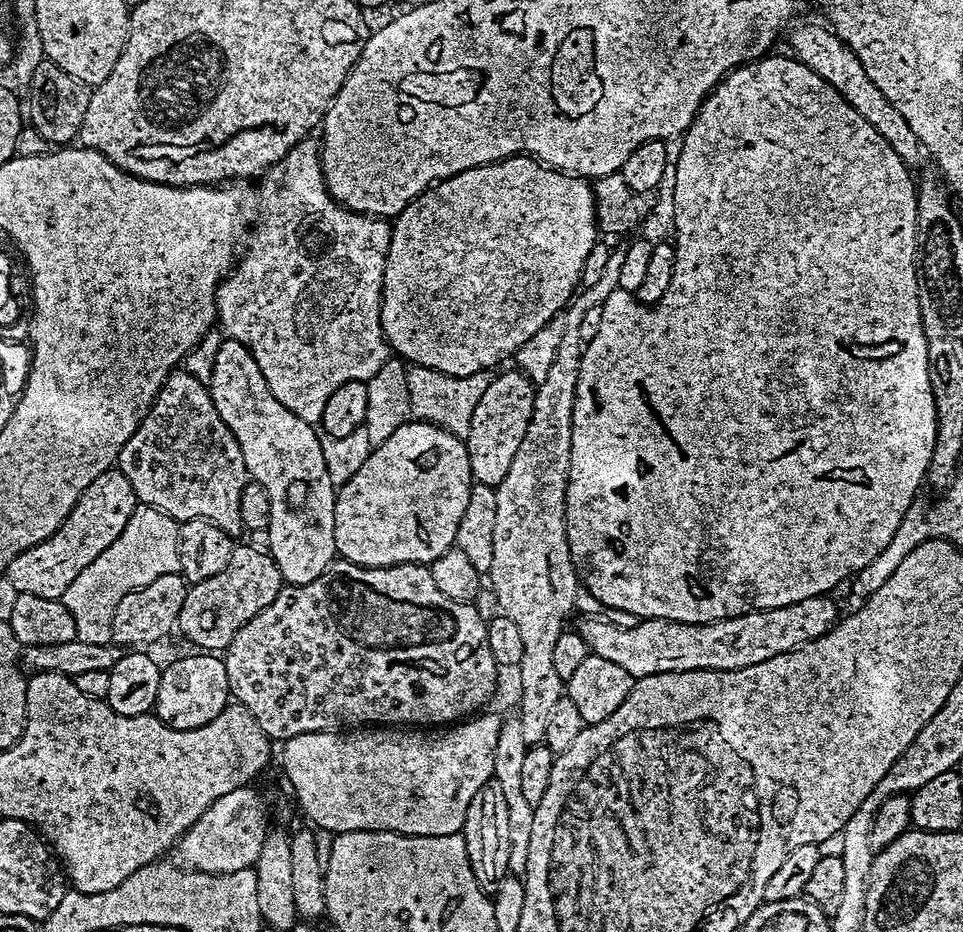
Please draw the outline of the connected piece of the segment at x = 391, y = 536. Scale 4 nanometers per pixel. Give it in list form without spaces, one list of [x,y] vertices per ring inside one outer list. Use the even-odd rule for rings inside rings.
[[[413,419],[398,426],[396,430],[381,445],[373,447],[361,469],[348,482],[338,488],[332,506],[332,538],[334,548],[343,559],[350,564],[360,564],[363,568],[388,568],[392,564],[422,564],[429,566],[440,555],[446,554],[455,542],[458,522],[466,509],[467,498],[474,485],[472,471],[468,462],[468,446],[461,437],[448,433],[437,425],[427,424],[421,420]]]

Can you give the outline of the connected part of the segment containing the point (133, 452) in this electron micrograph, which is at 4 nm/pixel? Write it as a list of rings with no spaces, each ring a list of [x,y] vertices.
[[[173,370],[164,379],[164,385],[158,390],[154,402],[140,420],[134,434],[130,434],[130,442],[122,446],[116,456],[116,464],[119,475],[141,505],[149,504],[154,511],[169,516],[175,522],[205,520],[223,532],[236,534],[242,528],[239,510],[242,483],[236,477],[237,461],[228,457],[228,448],[224,445],[229,440],[228,428],[214,411],[207,387],[185,370]]]

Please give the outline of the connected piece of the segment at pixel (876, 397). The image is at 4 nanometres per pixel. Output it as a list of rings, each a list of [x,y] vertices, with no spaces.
[[[769,54],[769,55],[767,55],[767,56],[761,56],[761,57],[760,57],[760,59],[759,59],[759,60],[754,60],[754,61],[752,61],[752,63],[751,63],[751,64],[743,64],[743,65],[742,65],[742,67],[741,67],[741,68],[736,68],[736,69],[735,69],[735,70],[733,70],[733,71],[732,71],[732,72],[729,72],[729,73],[728,73],[728,75],[727,75],[727,76],[725,76],[725,77],[724,77],[724,79],[723,79],[723,80],[721,80],[721,81],[720,81],[720,83],[719,83],[719,84],[717,84],[717,85],[716,85],[716,87],[715,87],[715,88],[713,88],[713,89],[712,89],[712,93],[711,93],[711,94],[709,94],[709,95],[708,95],[708,97],[707,97],[707,98],[705,98],[705,99],[704,99],[704,100],[703,100],[703,101],[702,101],[702,103],[700,103],[700,109],[699,109],[699,110],[697,110],[697,112],[696,112],[696,118],[695,118],[695,120],[693,120],[693,121],[692,121],[692,124],[691,124],[691,125],[690,125],[690,127],[689,127],[689,128],[687,128],[687,130],[685,130],[685,132],[684,132],[684,133],[683,133],[683,134],[682,134],[682,139],[681,139],[681,140],[680,140],[680,141],[679,141],[679,143],[680,143],[680,142],[681,142],[681,144],[680,144],[680,153],[678,153],[678,154],[677,154],[677,156],[676,156],[676,153],[675,153],[675,156],[674,156],[674,171],[673,171],[673,172],[672,172],[672,173],[671,173],[671,176],[670,176],[670,184],[671,184],[671,180],[672,180],[672,224],[673,224],[673,226],[674,226],[674,227],[676,227],[676,240],[675,240],[675,239],[674,239],[674,251],[673,251],[673,254],[672,254],[672,277],[671,277],[671,278],[670,278],[670,286],[669,286],[669,287],[668,287],[668,289],[667,289],[667,290],[666,290],[666,294],[662,294],[662,298],[661,298],[661,299],[660,299],[660,300],[657,300],[657,301],[656,301],[656,303],[655,303],[655,304],[653,304],[653,305],[651,305],[651,306],[645,306],[645,305],[643,305],[643,304],[641,304],[641,303],[639,303],[639,302],[638,302],[638,301],[637,301],[637,299],[636,299],[636,297],[635,297],[635,295],[632,295],[632,294],[629,294],[629,293],[627,293],[627,292],[622,292],[622,291],[616,291],[616,292],[614,292],[614,293],[612,293],[612,294],[611,294],[611,296],[610,296],[610,297],[608,297],[608,298],[606,298],[606,300],[605,300],[605,302],[604,302],[604,304],[603,304],[603,305],[601,305],[601,306],[600,306],[600,307],[599,307],[599,314],[600,314],[600,321],[599,321],[599,322],[598,322],[598,330],[597,330],[597,331],[596,331],[596,333],[595,333],[595,334],[594,334],[594,338],[590,338],[590,339],[589,339],[589,340],[587,340],[587,342],[586,342],[586,343],[585,343],[585,344],[584,344],[584,345],[583,345],[583,352],[582,352],[582,354],[581,354],[581,356],[580,356],[580,369],[579,369],[579,370],[578,370],[578,376],[577,376],[577,384],[576,384],[576,389],[575,389],[575,390],[574,390],[574,394],[573,394],[573,414],[572,414],[572,433],[571,433],[571,434],[570,434],[570,448],[569,448],[569,470],[568,470],[568,481],[567,481],[567,484],[566,484],[566,486],[565,486],[565,508],[564,508],[564,524],[565,524],[565,534],[566,534],[566,536],[567,536],[567,541],[568,541],[568,552],[569,552],[569,561],[570,561],[570,563],[571,563],[571,565],[572,565],[572,567],[573,567],[573,569],[576,569],[576,570],[579,570],[579,572],[578,572],[578,580],[579,580],[579,583],[580,583],[580,580],[581,580],[581,582],[582,582],[582,583],[584,583],[584,584],[585,584],[585,586],[586,586],[586,587],[588,587],[588,592],[589,592],[589,594],[590,594],[590,595],[592,595],[592,596],[593,596],[593,598],[594,598],[594,599],[596,599],[596,600],[597,600],[597,602],[598,602],[598,603],[600,603],[600,604],[605,604],[605,606],[606,606],[606,607],[608,607],[608,608],[613,608],[613,610],[614,610],[614,611],[616,611],[616,612],[625,612],[625,614],[626,614],[626,615],[628,615],[628,616],[632,616],[632,617],[628,617],[628,618],[639,618],[639,619],[640,619],[640,620],[673,620],[673,621],[674,621],[674,622],[678,622],[678,623],[679,623],[679,624],[709,624],[709,623],[710,623],[710,622],[718,622],[718,621],[719,621],[719,620],[729,620],[729,619],[730,619],[730,618],[734,618],[734,617],[735,617],[735,616],[740,616],[740,615],[746,615],[746,614],[747,614],[747,613],[748,613],[748,612],[756,612],[756,611],[766,611],[766,610],[770,610],[770,609],[771,609],[771,608],[776,608],[776,607],[784,607],[784,606],[790,606],[790,605],[791,605],[791,604],[794,604],[794,603],[798,603],[798,602],[802,602],[802,600],[803,600],[803,599],[810,599],[810,598],[814,598],[814,597],[815,597],[815,596],[823,596],[823,595],[825,595],[825,594],[828,594],[828,593],[831,593],[831,591],[832,591],[832,588],[833,588],[833,587],[834,587],[834,586],[838,586],[838,582],[842,582],[842,581],[843,581],[843,580],[848,580],[848,579],[849,579],[849,577],[851,577],[851,576],[852,576],[852,575],[853,575],[853,574],[854,574],[854,573],[856,573],[856,572],[857,572],[857,571],[858,571],[858,570],[862,570],[862,566],[866,566],[866,565],[867,565],[867,564],[869,564],[869,563],[870,563],[870,562],[874,562],[874,558],[878,558],[878,554],[881,554],[881,552],[882,552],[882,550],[884,550],[884,549],[885,549],[885,547],[886,547],[886,544],[887,544],[887,543],[888,543],[888,542],[890,542],[890,538],[892,538],[892,537],[893,537],[893,535],[894,535],[894,532],[895,532],[895,530],[897,530],[897,529],[898,529],[898,526],[899,526],[899,523],[900,523],[900,522],[902,522],[902,518],[903,518],[903,516],[904,516],[904,515],[905,515],[905,514],[906,514],[906,512],[907,512],[907,510],[908,510],[908,508],[909,508],[909,507],[911,507],[911,505],[912,505],[912,504],[913,504],[913,503],[914,503],[914,501],[915,501],[915,500],[916,500],[916,499],[917,499],[917,496],[916,496],[916,491],[918,491],[918,490],[919,490],[919,488],[920,488],[920,483],[922,483],[922,482],[923,482],[923,483],[925,483],[925,480],[926,480],[926,475],[927,475],[927,473],[928,473],[928,466],[929,466],[929,464],[930,464],[930,463],[931,463],[931,449],[930,449],[930,441],[931,441],[931,440],[932,440],[932,439],[933,439],[933,436],[934,436],[934,409],[933,409],[933,407],[932,407],[932,387],[931,387],[931,386],[930,386],[930,382],[929,382],[929,381],[928,381],[928,355],[927,355],[927,354],[926,354],[926,344],[925,344],[925,342],[924,342],[924,331],[923,331],[923,330],[922,330],[922,326],[921,326],[921,325],[920,325],[920,307],[919,307],[919,306],[918,306],[918,302],[917,302],[917,301],[916,301],[916,265],[915,265],[915,263],[914,263],[914,261],[915,261],[915,259],[916,259],[916,208],[915,208],[915,193],[914,193],[914,187],[913,187],[913,188],[912,188],[912,182],[911,182],[911,180],[910,180],[910,179],[909,179],[909,178],[908,178],[908,172],[910,172],[910,168],[909,168],[909,165],[907,165],[907,164],[905,164],[905,163],[904,163],[904,161],[903,161],[903,160],[900,160],[900,159],[899,159],[899,158],[898,158],[898,154],[894,154],[894,150],[890,150],[890,146],[886,146],[886,145],[885,145],[885,144],[882,144],[882,143],[879,143],[879,142],[878,142],[878,141],[877,141],[877,139],[876,139],[876,135],[875,135],[875,134],[874,134],[874,130],[873,130],[873,129],[872,129],[872,127],[871,127],[871,126],[870,126],[870,122],[866,122],[866,121],[865,121],[865,120],[863,120],[863,118],[862,118],[862,117],[861,117],[861,116],[859,116],[859,115],[858,115],[858,113],[856,113],[856,112],[855,112],[855,111],[854,111],[854,109],[853,109],[853,108],[851,108],[851,107],[850,107],[850,105],[848,105],[848,103],[847,103],[847,102],[845,102],[845,101],[844,101],[844,100],[843,100],[843,98],[841,98],[841,97],[840,97],[840,96],[839,96],[839,95],[838,95],[838,93],[837,93],[837,92],[836,92],[836,91],[834,91],[834,90],[833,90],[833,89],[832,89],[832,87],[831,87],[831,86],[830,86],[830,85],[828,85],[828,84],[827,84],[827,83],[826,83],[826,82],[822,82],[822,78],[818,78],[818,74],[814,74],[814,70],[806,70],[806,66],[802,66],[802,65],[801,65],[801,64],[799,64],[799,62],[798,62],[798,61],[797,61],[797,60],[796,60],[796,59],[795,59],[795,58],[793,58],[793,57],[792,57],[792,56],[791,56],[791,55],[788,55],[788,54],[783,54],[783,55],[784,55],[784,56],[775,56],[775,54]]]

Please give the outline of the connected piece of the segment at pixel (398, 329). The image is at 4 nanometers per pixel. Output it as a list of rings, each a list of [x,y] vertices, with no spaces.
[[[525,154],[522,156],[507,156],[504,160],[499,160],[493,164],[483,164],[477,168],[470,170],[462,170],[458,174],[454,174],[450,178],[440,180],[438,183],[431,185],[416,200],[411,200],[406,207],[395,217],[394,223],[391,225],[392,237],[390,238],[390,246],[388,247],[388,257],[384,259],[384,286],[380,290],[380,326],[384,331],[384,338],[388,342],[388,347],[393,353],[396,352],[400,356],[405,356],[409,361],[409,365],[420,365],[430,370],[438,371],[442,375],[448,376],[464,376],[470,374],[478,374],[484,369],[495,369],[495,364],[500,364],[504,359],[515,357],[517,350],[522,346],[522,342],[533,335],[538,334],[538,330],[542,330],[542,326],[553,323],[561,315],[565,309],[565,305],[572,299],[580,284],[580,275],[582,274],[582,266],[584,259],[590,254],[590,250],[598,243],[598,229],[595,214],[595,200],[593,197],[593,185],[587,179],[579,176],[568,176],[564,172],[556,172],[552,168],[546,168],[538,160],[533,160],[531,156]]]

